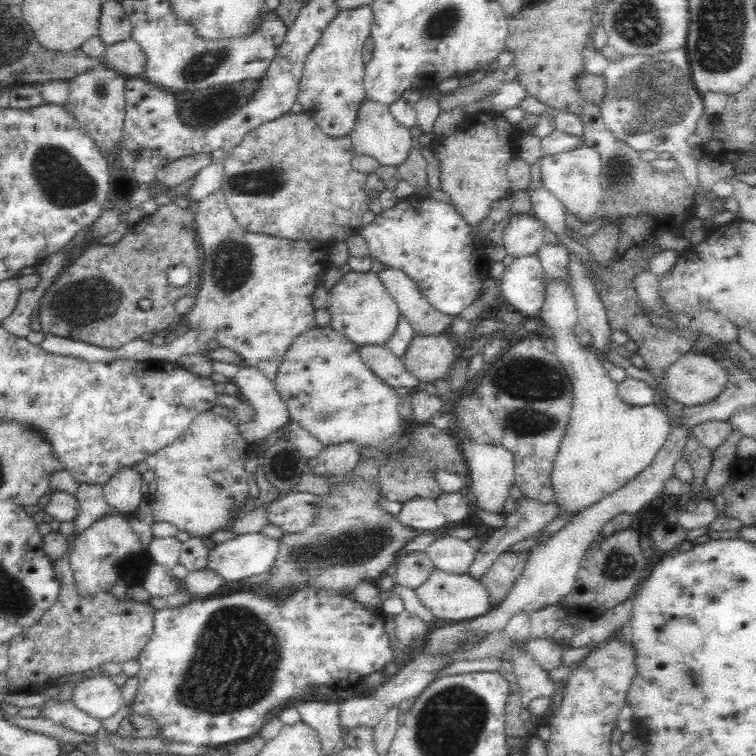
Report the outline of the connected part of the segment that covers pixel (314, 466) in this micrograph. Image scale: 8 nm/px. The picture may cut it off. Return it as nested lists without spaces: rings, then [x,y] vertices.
[[[350,439],[326,445],[316,458],[308,462],[307,466],[316,476],[338,476],[353,470],[360,462],[360,456],[366,447],[364,443]]]

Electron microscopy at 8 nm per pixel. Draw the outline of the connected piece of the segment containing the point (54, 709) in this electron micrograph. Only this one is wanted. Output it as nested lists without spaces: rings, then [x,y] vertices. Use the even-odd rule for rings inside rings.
[[[50,700],[40,708],[40,712],[44,718],[49,718],[56,724],[70,728],[80,734],[96,736],[101,725],[99,719],[92,718],[81,710],[76,709],[72,705],[72,700],[60,705],[54,705]]]

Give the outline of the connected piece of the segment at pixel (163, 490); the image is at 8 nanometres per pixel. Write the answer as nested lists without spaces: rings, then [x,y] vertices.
[[[211,410],[200,413],[172,444],[158,450],[154,455],[152,468],[157,486],[154,498],[150,500],[150,508],[155,522],[167,521],[176,525],[179,531],[209,540],[212,533],[224,529],[224,526],[236,518],[237,508],[249,497],[246,458],[251,455],[253,445],[244,439],[235,422],[231,422],[224,415],[214,414]]]

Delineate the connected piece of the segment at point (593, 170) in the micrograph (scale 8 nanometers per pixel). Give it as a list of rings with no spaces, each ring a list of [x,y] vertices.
[[[582,144],[572,151],[544,156],[539,161],[541,165],[542,182],[548,190],[554,192],[564,204],[568,213],[576,219],[592,218],[592,214],[600,208],[600,156],[594,148]]]

